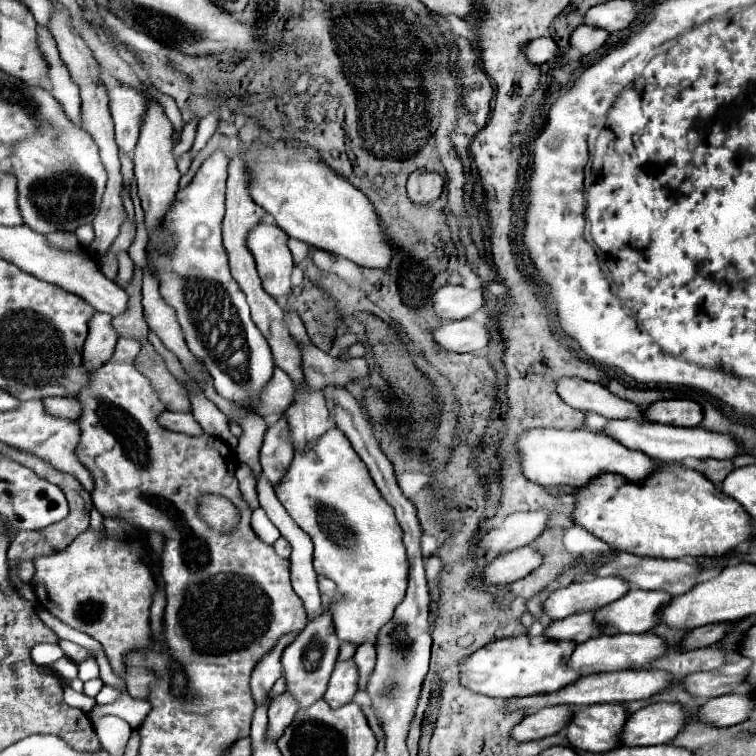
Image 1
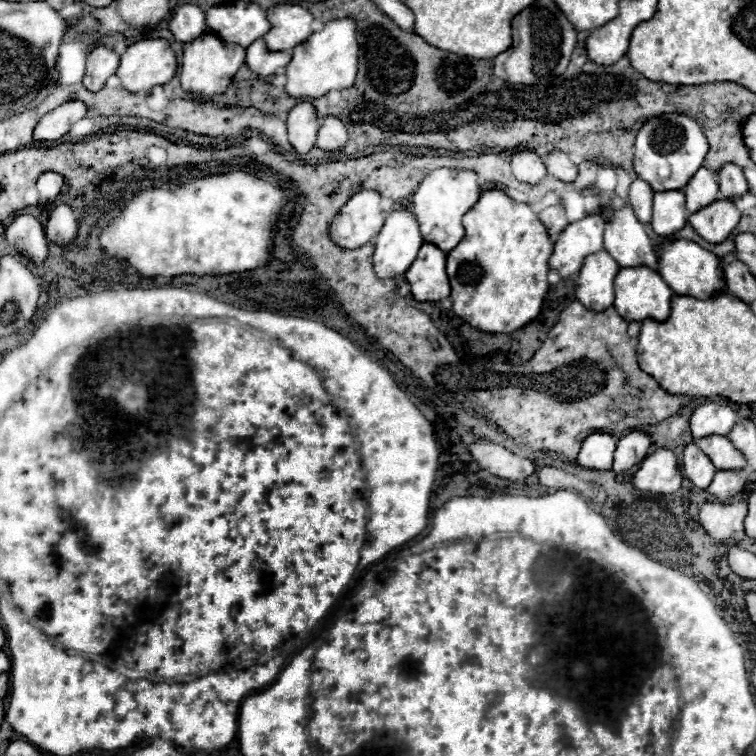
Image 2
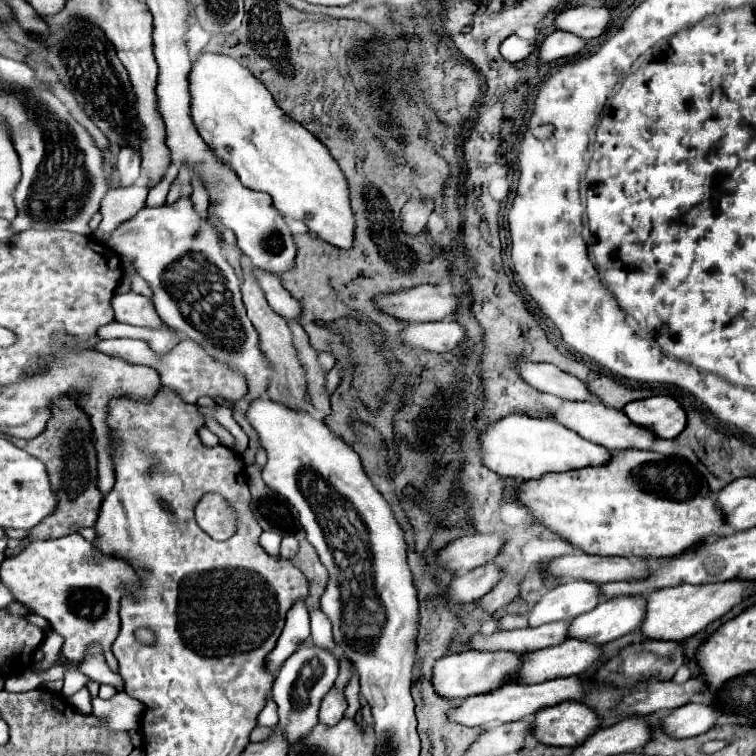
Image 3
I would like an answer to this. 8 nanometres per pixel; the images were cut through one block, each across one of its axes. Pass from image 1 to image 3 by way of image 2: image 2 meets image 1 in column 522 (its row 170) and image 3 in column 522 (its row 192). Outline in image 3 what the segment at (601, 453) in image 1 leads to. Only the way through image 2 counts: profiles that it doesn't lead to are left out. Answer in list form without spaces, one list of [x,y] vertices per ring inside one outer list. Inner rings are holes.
[[[508,414],[492,422],[480,436],[482,464],[492,472],[516,480],[536,480],[546,472],[568,472],[584,466],[604,464],[612,454],[598,444],[580,438],[580,434],[552,422],[550,418],[536,418],[528,414]]]

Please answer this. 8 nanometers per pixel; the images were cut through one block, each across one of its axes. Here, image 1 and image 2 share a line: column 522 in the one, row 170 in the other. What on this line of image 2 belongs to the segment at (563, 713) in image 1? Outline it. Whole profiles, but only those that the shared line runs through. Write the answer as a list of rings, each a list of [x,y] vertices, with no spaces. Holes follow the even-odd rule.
[[[724,164],[718,172],[718,182],[720,182],[720,194],[728,200],[734,200],[736,196],[748,192],[748,182],[744,178],[744,172],[736,164]]]

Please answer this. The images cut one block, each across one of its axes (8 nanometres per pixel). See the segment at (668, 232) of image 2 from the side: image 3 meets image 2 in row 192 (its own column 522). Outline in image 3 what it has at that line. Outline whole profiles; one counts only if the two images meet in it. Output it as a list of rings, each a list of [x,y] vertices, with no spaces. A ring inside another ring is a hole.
[[[566,638],[556,646],[522,654],[518,672],[514,672],[506,682],[538,684],[554,678],[576,676],[586,672],[598,658],[600,658],[600,648],[596,644],[576,638]]]

